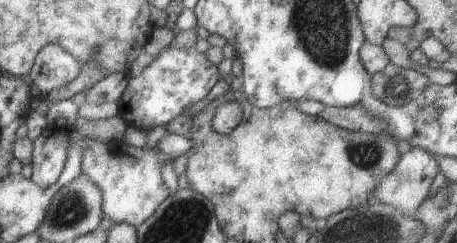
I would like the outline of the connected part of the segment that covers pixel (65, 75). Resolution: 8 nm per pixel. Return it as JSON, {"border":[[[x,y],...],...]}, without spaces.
{"border":[[[50,43],[37,56],[35,65],[27,75],[36,93],[49,94],[77,79],[78,59],[60,45]]]}

